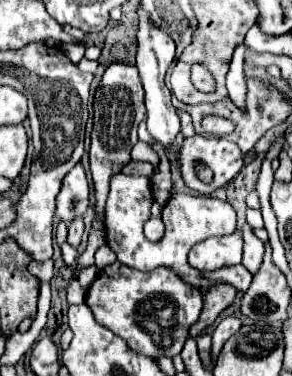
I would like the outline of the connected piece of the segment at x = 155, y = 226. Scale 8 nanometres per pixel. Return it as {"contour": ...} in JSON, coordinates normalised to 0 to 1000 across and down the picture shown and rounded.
{"contour":[[[517,577],[503,593],[497,593],[497,630],[510,641],[545,641],[558,630],[558,588],[545,577]]]}

